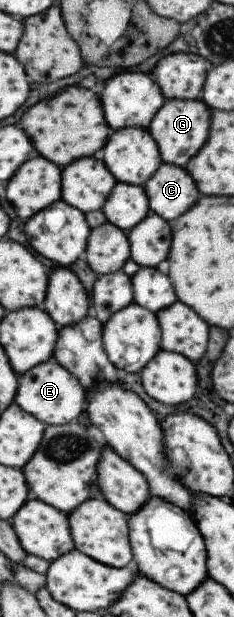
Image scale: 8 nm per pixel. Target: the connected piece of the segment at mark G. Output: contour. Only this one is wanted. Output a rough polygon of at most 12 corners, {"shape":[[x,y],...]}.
{"shape":[[165,99],[146,130],[161,162],[184,168],[208,134],[198,99]]}

